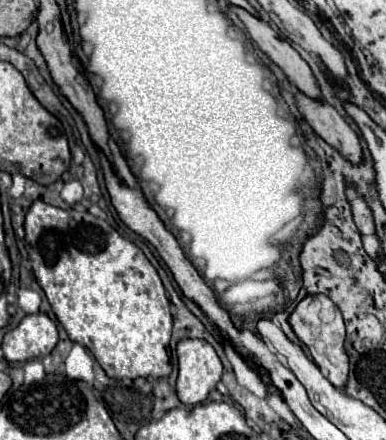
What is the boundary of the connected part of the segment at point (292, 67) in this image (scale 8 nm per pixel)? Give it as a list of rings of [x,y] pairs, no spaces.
[[[231,6],[231,8],[241,18],[249,36],[257,42],[261,52],[265,52],[283,70],[289,84],[293,88],[297,88],[301,94],[307,94],[307,98],[321,98],[319,84],[317,84],[309,64],[299,56],[299,52],[287,40],[279,38],[277,32],[263,20],[251,16],[249,12],[245,12],[241,8],[235,8],[235,6]]]

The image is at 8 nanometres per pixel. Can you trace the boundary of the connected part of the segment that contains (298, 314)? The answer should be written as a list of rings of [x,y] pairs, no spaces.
[[[307,294],[297,308],[289,314],[289,326],[293,328],[295,336],[309,348],[313,362],[319,366],[319,370],[325,374],[325,378],[337,388],[345,390],[347,378],[349,378],[349,358],[345,352],[345,322],[339,314],[339,308],[335,302],[325,294]]]

